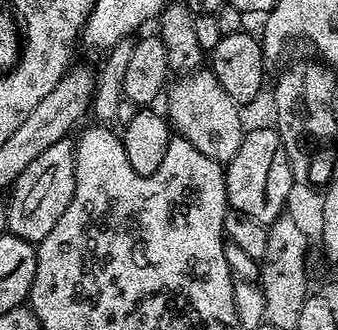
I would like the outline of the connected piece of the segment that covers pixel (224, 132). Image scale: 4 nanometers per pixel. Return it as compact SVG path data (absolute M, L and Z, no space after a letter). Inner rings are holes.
M203 67L190 75L172 80L165 93L165 101L166 97L165 116L172 130L193 143L201 155L209 155L209 159L220 163L226 163L233 159L233 155L237 155L237 147L241 147L245 132L245 124L239 118L240 106L229 99L229 95L225 95L225 87L217 83L210 68Z

